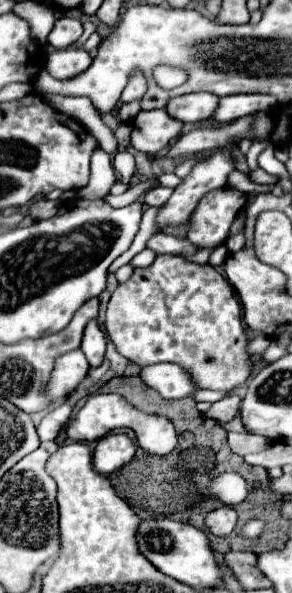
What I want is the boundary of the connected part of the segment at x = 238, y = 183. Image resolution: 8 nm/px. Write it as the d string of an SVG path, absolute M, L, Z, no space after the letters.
M234 169L234 171L228 175L228 181L226 181L226 185L234 187L234 189L238 189L238 191L244 191L244 193L250 193L250 191L258 191L260 194L268 193L271 191L270 185L259 185L252 183L252 181L250 181L250 177L248 177L246 173L238 171L238 169Z

